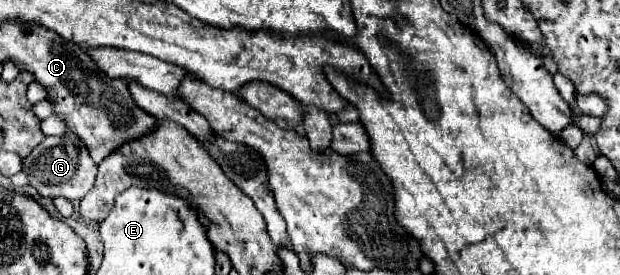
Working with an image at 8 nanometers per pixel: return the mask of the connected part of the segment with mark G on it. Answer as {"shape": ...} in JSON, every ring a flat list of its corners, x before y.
{"shape":[[65,134,59,138,45,138,27,158,23,158,23,172,29,176,29,184,41,198,63,196,73,202,81,200,95,184,97,164,91,162,89,150,75,134]]}

